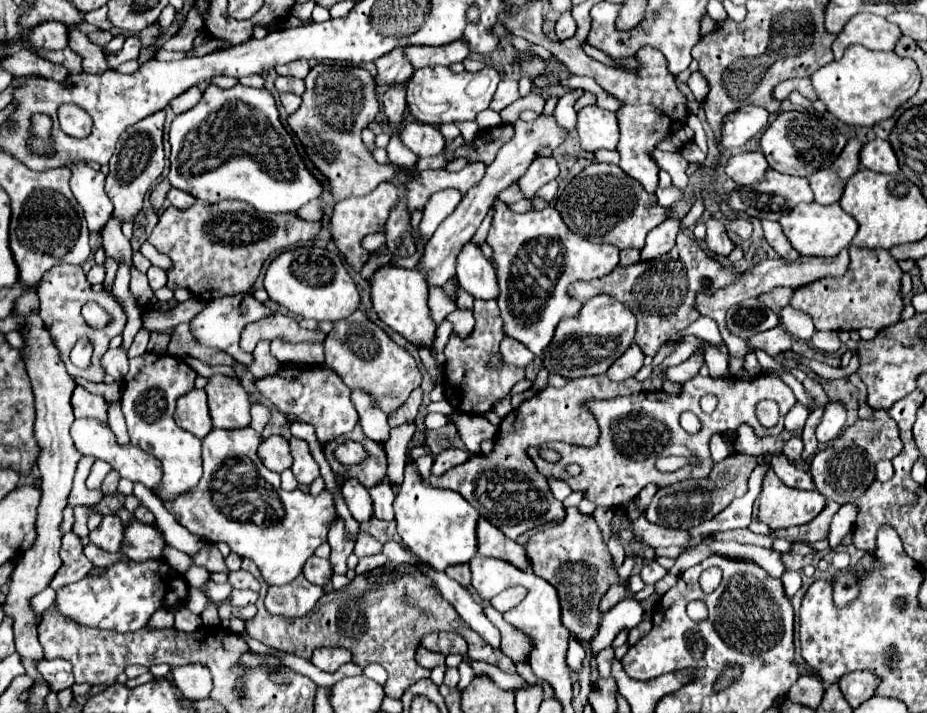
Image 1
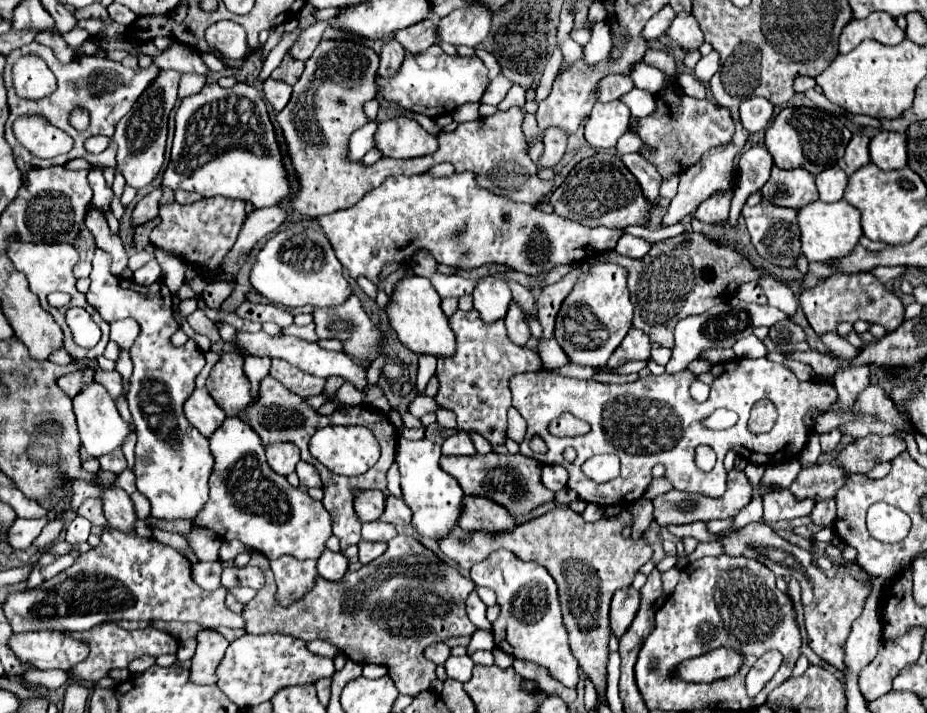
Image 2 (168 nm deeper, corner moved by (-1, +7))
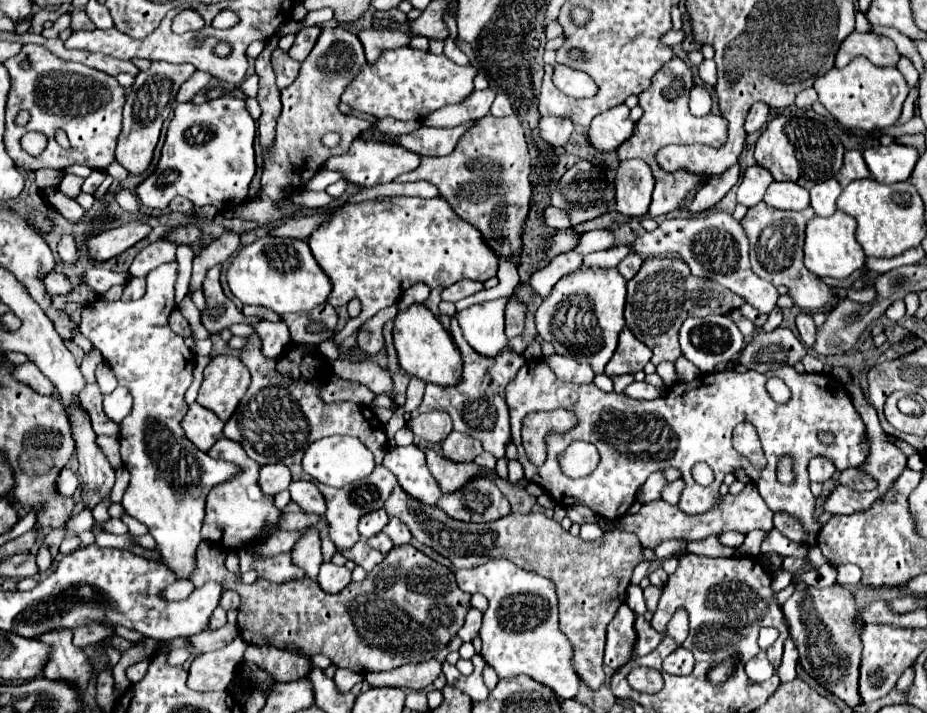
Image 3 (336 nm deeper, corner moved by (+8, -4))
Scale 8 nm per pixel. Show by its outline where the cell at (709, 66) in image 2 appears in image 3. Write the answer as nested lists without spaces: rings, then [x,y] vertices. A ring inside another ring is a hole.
[[[706,59],[706,61],[700,65],[700,69],[698,69],[698,75],[700,75],[700,79],[702,79],[704,83],[708,83],[708,85],[714,85],[714,83],[716,83],[716,63]]]

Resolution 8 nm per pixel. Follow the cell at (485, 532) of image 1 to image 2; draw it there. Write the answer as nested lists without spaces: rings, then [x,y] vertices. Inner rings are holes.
[[[465,496],[465,510],[459,526],[465,532],[509,532],[515,526],[511,514],[489,498]]]

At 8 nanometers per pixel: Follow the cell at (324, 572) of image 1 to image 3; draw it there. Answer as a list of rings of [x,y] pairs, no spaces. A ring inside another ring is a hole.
[[[324,563],[320,567],[320,575],[318,575],[318,583],[326,593],[340,593],[352,579],[350,579],[352,571],[348,567],[338,567],[334,563]]]

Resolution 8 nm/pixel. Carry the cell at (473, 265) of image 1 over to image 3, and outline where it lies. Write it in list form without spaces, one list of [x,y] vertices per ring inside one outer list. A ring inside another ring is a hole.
[[[496,299],[456,313],[464,339],[472,349],[476,349],[476,353],[496,357],[496,353],[508,347],[508,337],[504,333],[504,307],[506,299]]]

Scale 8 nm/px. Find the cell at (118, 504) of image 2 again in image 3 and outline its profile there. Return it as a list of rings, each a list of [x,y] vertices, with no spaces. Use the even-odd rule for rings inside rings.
[[[54,389],[50,397],[58,399],[60,405],[64,407],[64,411],[68,413],[70,429],[72,429],[72,439],[74,439],[74,443],[76,443],[76,455],[78,455],[78,463],[80,463],[78,473],[80,473],[80,479],[84,481],[82,487],[80,487],[80,491],[82,491],[82,499],[84,499],[86,507],[92,509],[92,507],[100,501],[102,495],[110,493],[110,489],[112,489],[112,485],[114,485],[114,469],[112,469],[112,465],[108,463],[108,459],[104,457],[102,449],[96,445],[96,433],[94,433],[94,429],[92,429],[90,417],[84,413],[84,409],[80,407],[80,403],[78,403],[78,401],[74,401],[74,403],[66,403],[66,401],[60,397],[58,389]]]

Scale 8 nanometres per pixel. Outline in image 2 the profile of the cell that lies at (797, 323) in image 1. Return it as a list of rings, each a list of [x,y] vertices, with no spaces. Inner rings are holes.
[[[763,278],[763,280],[759,280],[759,286],[763,288],[769,306],[779,308],[779,310],[783,310],[789,318],[793,318],[793,314],[797,312],[799,304],[797,304],[797,298],[793,296],[793,292],[791,292],[789,286],[781,286],[781,282],[777,282],[775,278],[771,278],[771,280]]]

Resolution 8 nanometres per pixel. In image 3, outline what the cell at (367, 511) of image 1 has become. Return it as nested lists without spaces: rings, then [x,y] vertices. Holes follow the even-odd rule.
[[[378,509],[378,511],[368,513],[366,517],[362,517],[358,529],[360,529],[360,535],[362,535],[364,539],[370,539],[370,537],[378,535],[378,533],[384,529],[386,523],[388,523],[386,511],[384,511],[384,509]]]

